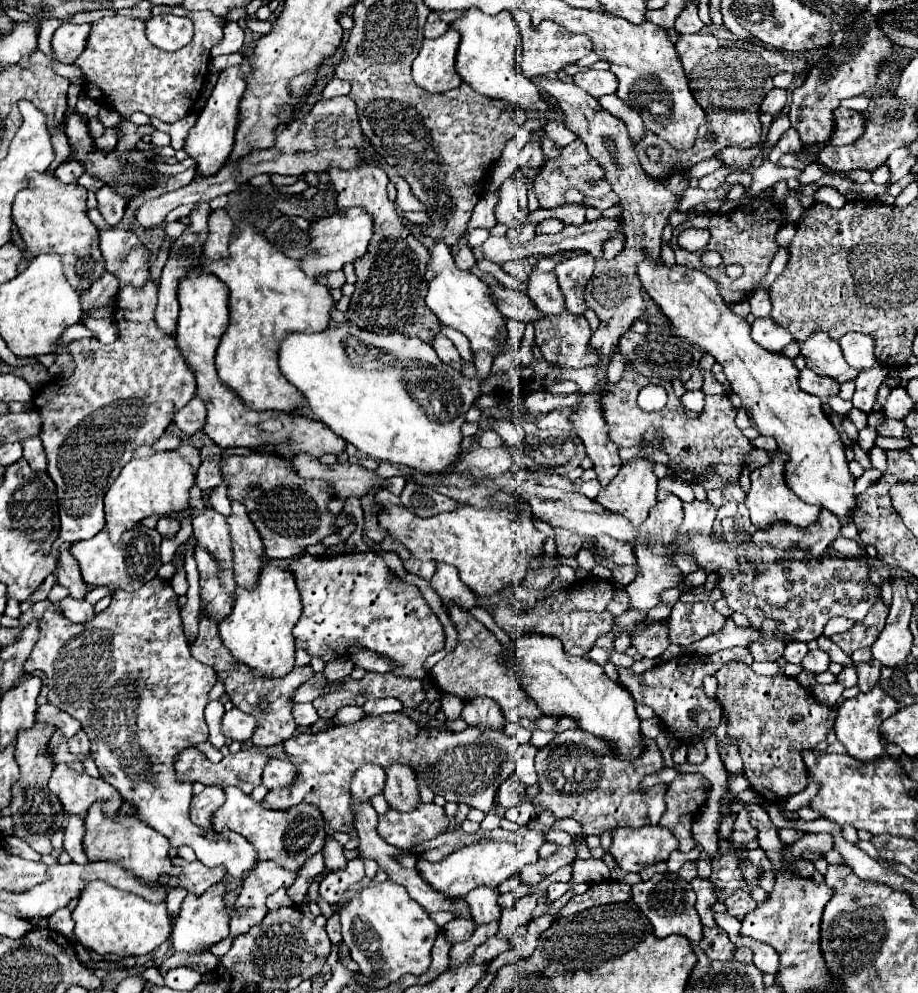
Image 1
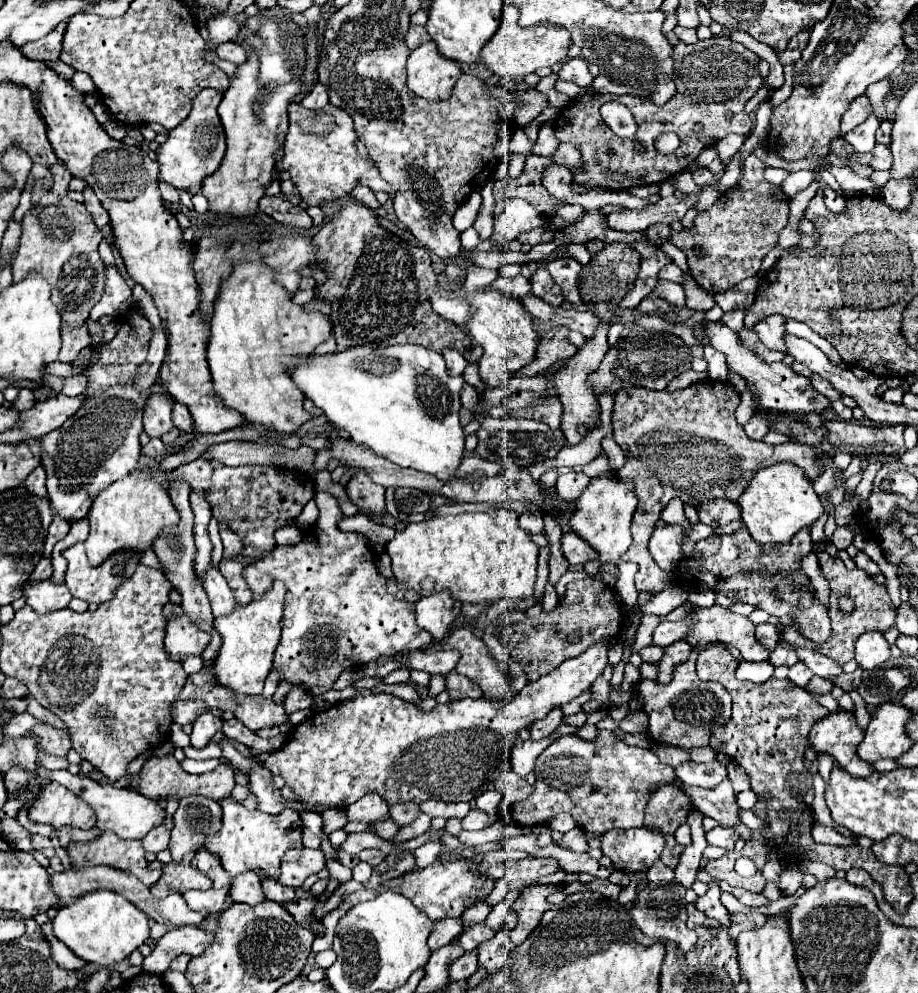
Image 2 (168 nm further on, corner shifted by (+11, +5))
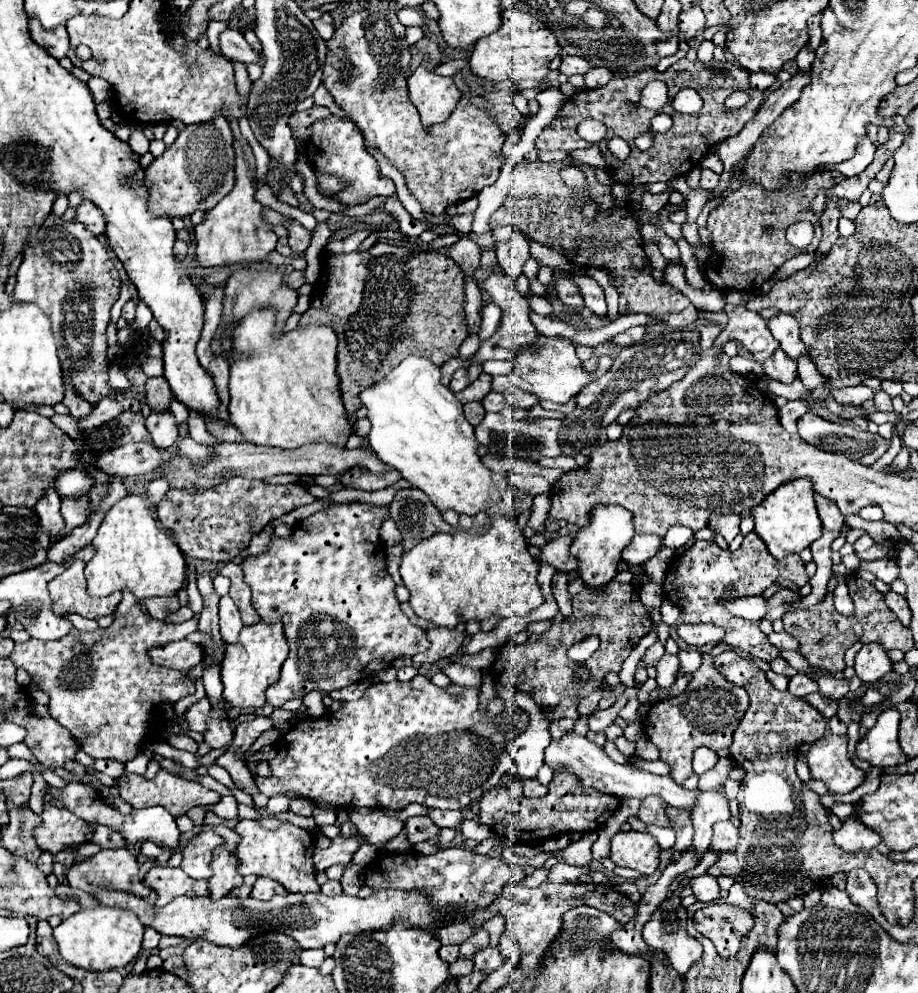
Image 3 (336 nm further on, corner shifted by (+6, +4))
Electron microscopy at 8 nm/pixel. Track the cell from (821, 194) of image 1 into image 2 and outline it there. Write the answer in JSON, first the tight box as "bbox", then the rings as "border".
{"bbox":[823,186,845,212],"border":[[[829,186],[823,188],[823,200],[831,212],[843,212],[843,208],[845,208],[845,198],[841,194],[837,194],[835,190],[831,190]]]}

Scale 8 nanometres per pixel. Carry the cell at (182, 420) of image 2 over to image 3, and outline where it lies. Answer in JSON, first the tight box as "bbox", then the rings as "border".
{"bbox":[188,417,216,445],"border":[[[190,417],[188,419],[188,431],[190,431],[190,437],[200,443],[200,445],[208,445],[208,441],[216,441],[208,431],[206,431],[206,425],[200,417]]]}

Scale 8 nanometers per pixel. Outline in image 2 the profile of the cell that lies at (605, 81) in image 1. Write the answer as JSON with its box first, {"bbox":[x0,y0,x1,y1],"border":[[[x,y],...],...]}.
{"bbox":[559,58,593,88],"border":[[[571,58],[565,62],[559,70],[559,78],[567,82],[575,82],[581,88],[589,88],[593,84],[593,74],[587,68],[587,62],[583,58]]]}

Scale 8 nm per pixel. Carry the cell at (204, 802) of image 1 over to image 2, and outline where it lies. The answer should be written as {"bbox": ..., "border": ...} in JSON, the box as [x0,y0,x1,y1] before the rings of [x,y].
{"bbox":[169,796,221,860],"border":[[[185,796],[173,814],[173,830],[169,850],[173,860],[181,860],[187,852],[205,842],[211,832],[221,826],[221,806],[207,796]]]}

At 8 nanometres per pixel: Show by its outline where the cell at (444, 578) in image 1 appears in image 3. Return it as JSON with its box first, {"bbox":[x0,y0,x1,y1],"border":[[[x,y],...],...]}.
{"bbox":[412,623,466,663],"border":[[[464,623],[456,625],[454,629],[444,629],[444,627],[434,627],[426,633],[428,641],[430,641],[430,649],[412,657],[414,663],[438,663],[446,657],[452,657],[458,653],[458,649],[462,647],[464,639],[466,639],[466,631],[464,631]]]}

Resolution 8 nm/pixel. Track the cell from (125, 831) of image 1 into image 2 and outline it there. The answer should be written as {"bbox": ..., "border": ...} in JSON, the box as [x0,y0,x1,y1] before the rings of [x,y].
{"bbox":[69,832,159,886],"border":[[[103,832],[91,842],[71,842],[69,844],[71,864],[77,868],[107,864],[135,874],[143,884],[153,886],[159,874],[149,868],[145,860],[143,840],[123,840],[115,832]]]}

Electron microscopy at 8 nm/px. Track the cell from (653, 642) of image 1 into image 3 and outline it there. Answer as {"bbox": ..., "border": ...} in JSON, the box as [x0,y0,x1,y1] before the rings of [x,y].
{"bbox":[656,653,680,689],"border":[[[666,653],[666,655],[656,663],[656,673],[658,673],[658,677],[656,677],[658,689],[668,689],[668,687],[676,681],[676,677],[678,677],[678,673],[680,673],[678,655]]]}

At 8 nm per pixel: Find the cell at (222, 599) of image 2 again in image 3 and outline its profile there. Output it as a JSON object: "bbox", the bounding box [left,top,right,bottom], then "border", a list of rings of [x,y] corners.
{"bbox":[220,595,244,643],"border":[[[224,595],[220,599],[220,633],[222,633],[222,639],[226,643],[236,643],[242,627],[244,627],[244,623],[240,619],[240,613],[238,613],[234,601],[228,595]]]}

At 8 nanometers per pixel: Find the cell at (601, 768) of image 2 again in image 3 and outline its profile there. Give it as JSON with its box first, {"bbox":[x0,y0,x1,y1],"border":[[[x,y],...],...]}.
{"bbox":[478,773,618,843],"border":[[[556,773],[552,783],[548,785],[548,795],[542,799],[526,799],[526,797],[510,799],[506,797],[506,793],[496,793],[494,789],[490,789],[480,799],[478,823],[490,827],[492,833],[500,837],[532,843],[548,839],[556,833],[580,833],[580,831],[600,829],[616,809],[618,809],[618,797],[598,793],[596,789],[580,787],[576,783],[576,777],[572,777],[570,773]]]}

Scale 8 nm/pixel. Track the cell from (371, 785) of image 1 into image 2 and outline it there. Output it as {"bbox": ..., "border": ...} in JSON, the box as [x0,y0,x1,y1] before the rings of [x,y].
{"bbox":[345,792,389,824],"border":[[[367,792],[367,796],[363,796],[361,800],[357,800],[351,806],[347,806],[345,814],[347,814],[349,820],[359,820],[359,822],[373,824],[375,820],[389,818],[389,808],[387,808],[387,802],[381,796],[375,796],[373,792]]]}

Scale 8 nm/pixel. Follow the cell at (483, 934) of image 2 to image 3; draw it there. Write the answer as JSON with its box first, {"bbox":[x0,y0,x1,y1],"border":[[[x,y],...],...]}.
{"bbox":[474,947,502,973],"border":[[[486,947],[482,951],[476,953],[474,957],[474,967],[476,971],[482,971],[482,973],[492,973],[496,969],[500,969],[502,965],[502,955],[500,955],[500,949],[492,949],[492,947]]]}

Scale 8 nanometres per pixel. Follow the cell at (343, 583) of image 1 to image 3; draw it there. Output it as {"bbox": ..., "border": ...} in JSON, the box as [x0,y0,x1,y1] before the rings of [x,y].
{"bbox":[242,501,430,707],"border":[[[354,501],[354,503],[330,505],[330,507],[322,509],[322,511],[306,517],[306,519],[294,529],[294,533],[292,533],[290,537],[284,539],[284,537],[272,535],[270,547],[268,547],[266,553],[252,555],[252,557],[248,557],[248,559],[242,563],[244,579],[246,579],[246,583],[248,583],[250,589],[252,589],[252,605],[254,605],[254,609],[258,611],[258,615],[260,615],[264,621],[268,621],[268,623],[280,621],[280,623],[282,623],[282,627],[284,627],[284,637],[286,637],[288,647],[290,647],[288,659],[286,659],[284,665],[282,665],[280,681],[266,691],[266,701],[272,703],[272,707],[282,707],[286,701],[296,699],[296,697],[302,699],[306,693],[310,693],[310,691],[314,691],[314,689],[316,689],[316,691],[322,691],[322,693],[330,693],[330,691],[334,691],[334,689],[344,689],[344,687],[348,687],[348,685],[352,685],[352,683],[356,683],[356,681],[360,681],[360,679],[366,679],[366,677],[370,677],[370,675],[374,675],[374,673],[378,673],[378,671],[382,671],[382,669],[388,669],[388,667],[392,665],[392,661],[398,659],[398,657],[402,657],[402,655],[414,657],[414,655],[418,655],[418,653],[422,653],[422,651],[428,649],[430,641],[426,639],[426,633],[424,633],[420,627],[412,625],[410,619],[402,613],[400,601],[396,599],[396,593],[394,593],[396,583],[392,581],[392,577],[390,577],[388,571],[386,571],[386,565],[384,565],[384,563],[386,563],[386,551],[384,551],[384,545],[382,545],[380,535],[378,535],[384,517],[388,517],[388,507],[376,507],[376,505],[372,505],[372,503],[358,503],[358,501]]]}

